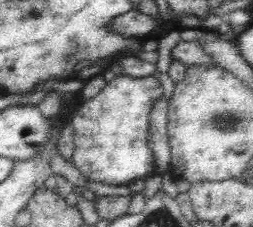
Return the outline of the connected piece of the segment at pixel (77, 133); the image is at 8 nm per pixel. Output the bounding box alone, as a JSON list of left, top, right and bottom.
[71,73,163,185]

